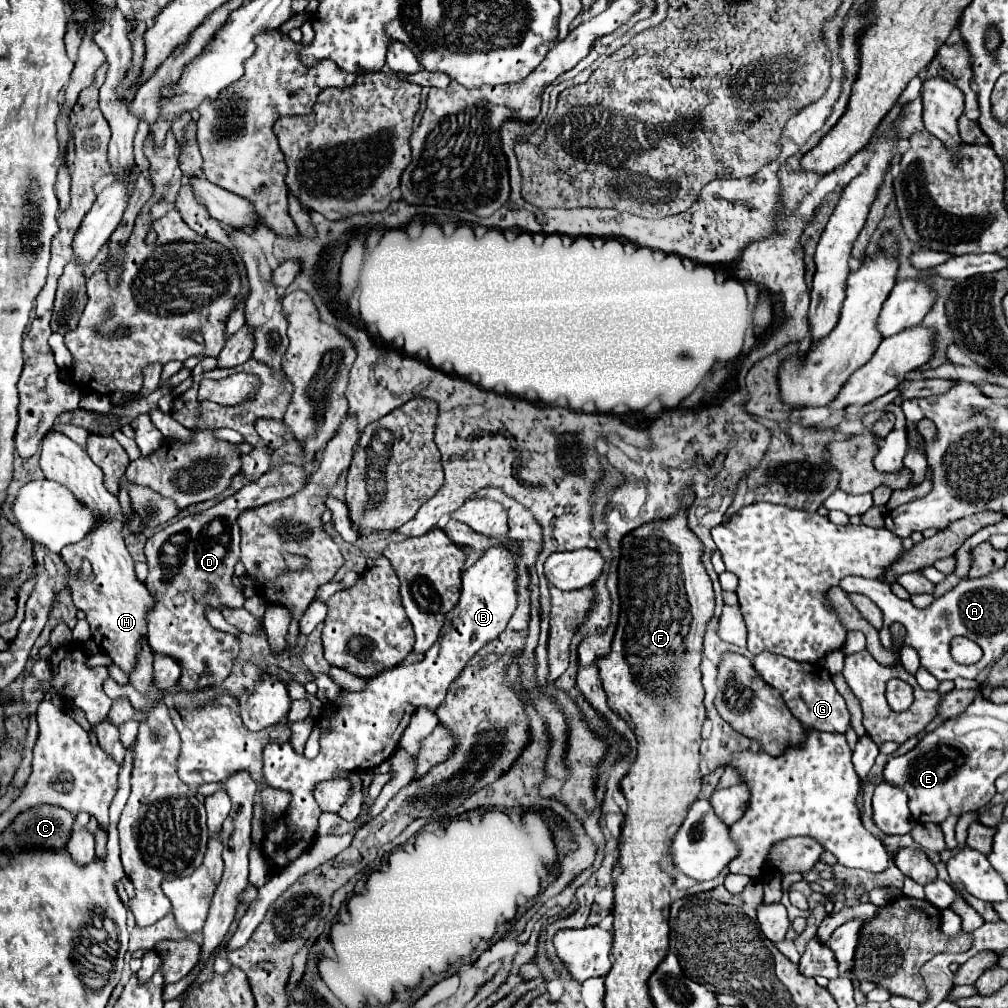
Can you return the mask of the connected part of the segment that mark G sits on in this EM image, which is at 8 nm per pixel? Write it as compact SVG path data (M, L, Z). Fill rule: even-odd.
M773 652L757 654L753 660L753 666L769 686L773 686L775 690L779 690L783 694L785 704L789 706L793 716L801 720L801 724L805 728L831 732L831 734L845 734L847 728L851 726L851 714L849 714L841 694L835 690L831 676L825 668L819 668L815 664L795 662L791 658L777 656Z

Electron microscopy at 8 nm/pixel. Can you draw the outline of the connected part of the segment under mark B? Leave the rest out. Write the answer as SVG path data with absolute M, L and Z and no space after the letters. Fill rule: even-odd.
M509 542L499 544L489 548L463 572L463 592L459 604L447 614L441 638L425 652L421 662L409 666L399 664L377 674L375 678L369 678L367 690L363 692L343 692L343 698L333 704L333 718L321 718L321 750L315 760L299 756L289 742L269 744L263 750L263 774L267 784L293 794L287 814L277 820L277 828L263 840L263 858L271 868L281 870L293 862L289 858L289 848L295 842L295 858L299 858L299 854L303 854L303 850L315 840L317 820L321 816L321 810L313 798L317 782L333 778L337 770L363 772L387 760L395 752L413 712L421 706L435 710L443 702L449 684L465 670L467 662L487 642L499 638L517 606L517 556L517 548L509 546Z

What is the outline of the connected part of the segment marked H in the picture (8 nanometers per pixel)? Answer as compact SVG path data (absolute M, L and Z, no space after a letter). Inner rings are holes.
M51 430L45 434L39 464L47 480L55 480L67 486L81 502L93 508L99 516L99 524L95 526L95 530L85 540L65 546L61 550L61 556L73 572L79 568L81 560L91 562L93 580L89 582L75 578L69 584L73 592L73 604L81 612L85 612L85 620L91 626L91 638L109 654L109 658L125 674L131 674L131 668L135 670L137 666L139 642L147 636L147 612L153 608L153 598L147 586L137 580L133 568L135 562L121 538L125 520L123 514L119 514L119 500L113 494L109 494L103 486L103 472L97 464L93 464L85 446L79 446L61 432Z

